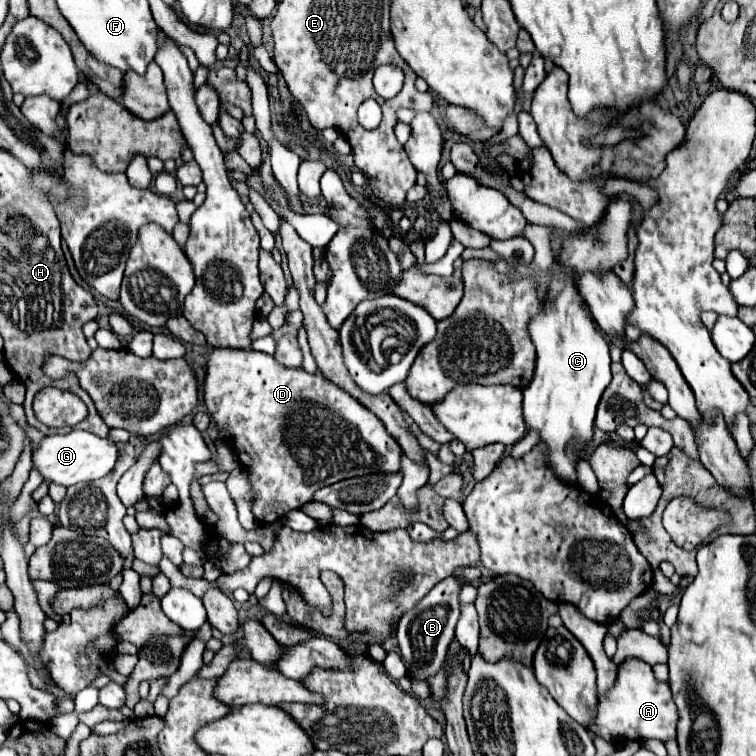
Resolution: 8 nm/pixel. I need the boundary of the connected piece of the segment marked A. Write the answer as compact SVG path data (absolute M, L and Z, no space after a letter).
M625 658L619 666L615 686L597 700L595 716L587 730L597 738L615 738L617 740L639 740L639 738L657 738L667 742L675 738L677 726L677 706L671 698L667 682L657 682L653 670L647 662L639 658Z

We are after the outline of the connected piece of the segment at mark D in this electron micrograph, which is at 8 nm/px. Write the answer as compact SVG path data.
M227 348L209 352L205 404L217 428L229 430L229 440L235 446L233 450L249 472L249 482L255 490L253 514L261 524L281 522L287 512L299 510L305 502L311 502L319 488L339 480L377 472L401 472L403 450L371 410L321 374L309 374L303 368L283 368L269 354Z

